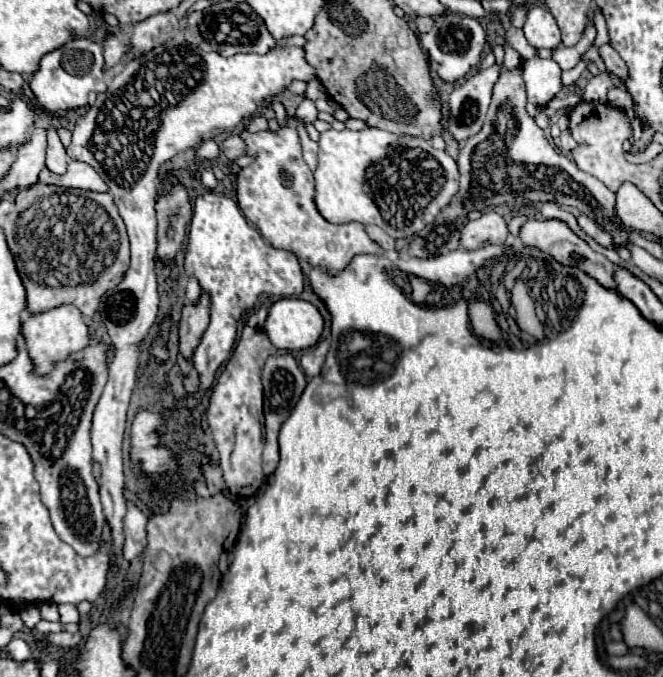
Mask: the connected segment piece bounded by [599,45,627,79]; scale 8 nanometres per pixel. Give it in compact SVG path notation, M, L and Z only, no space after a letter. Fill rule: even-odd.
M601 45L599 47L599 55L601 55L601 59L603 59L603 63L605 63L605 67L607 67L609 73L617 75L619 79L625 79L627 67L625 67L623 59L617 55L617 51L613 51L611 45Z

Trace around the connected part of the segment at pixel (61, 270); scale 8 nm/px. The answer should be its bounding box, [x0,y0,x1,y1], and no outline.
[3,183,129,317]

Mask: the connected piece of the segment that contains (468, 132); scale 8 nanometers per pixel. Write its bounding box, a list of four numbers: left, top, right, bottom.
[449,63,503,143]

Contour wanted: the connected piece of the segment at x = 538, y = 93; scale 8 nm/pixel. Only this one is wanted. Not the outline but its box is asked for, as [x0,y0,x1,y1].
[521,59,561,107]

